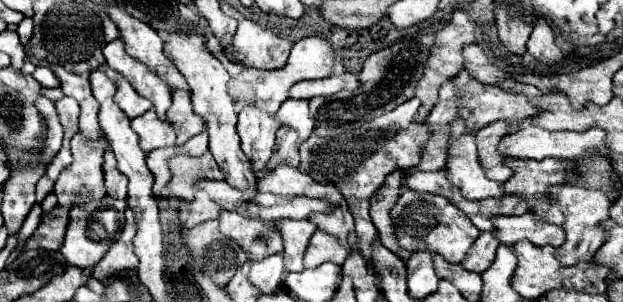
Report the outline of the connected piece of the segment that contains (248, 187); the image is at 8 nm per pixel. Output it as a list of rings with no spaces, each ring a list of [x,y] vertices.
[[[161,33],[165,47],[167,47],[167,57],[173,59],[181,75],[191,87],[191,103],[193,111],[201,115],[207,123],[207,133],[209,133],[209,151],[213,153],[219,169],[225,175],[225,181],[237,189],[243,191],[243,199],[251,199],[255,195],[255,175],[251,171],[251,163],[245,157],[245,153],[239,147],[239,135],[235,131],[237,123],[237,113],[233,107],[233,99],[227,93],[227,83],[229,83],[229,73],[225,71],[223,63],[215,59],[213,55],[207,55],[203,51],[203,39],[191,39],[191,35],[165,35]]]

